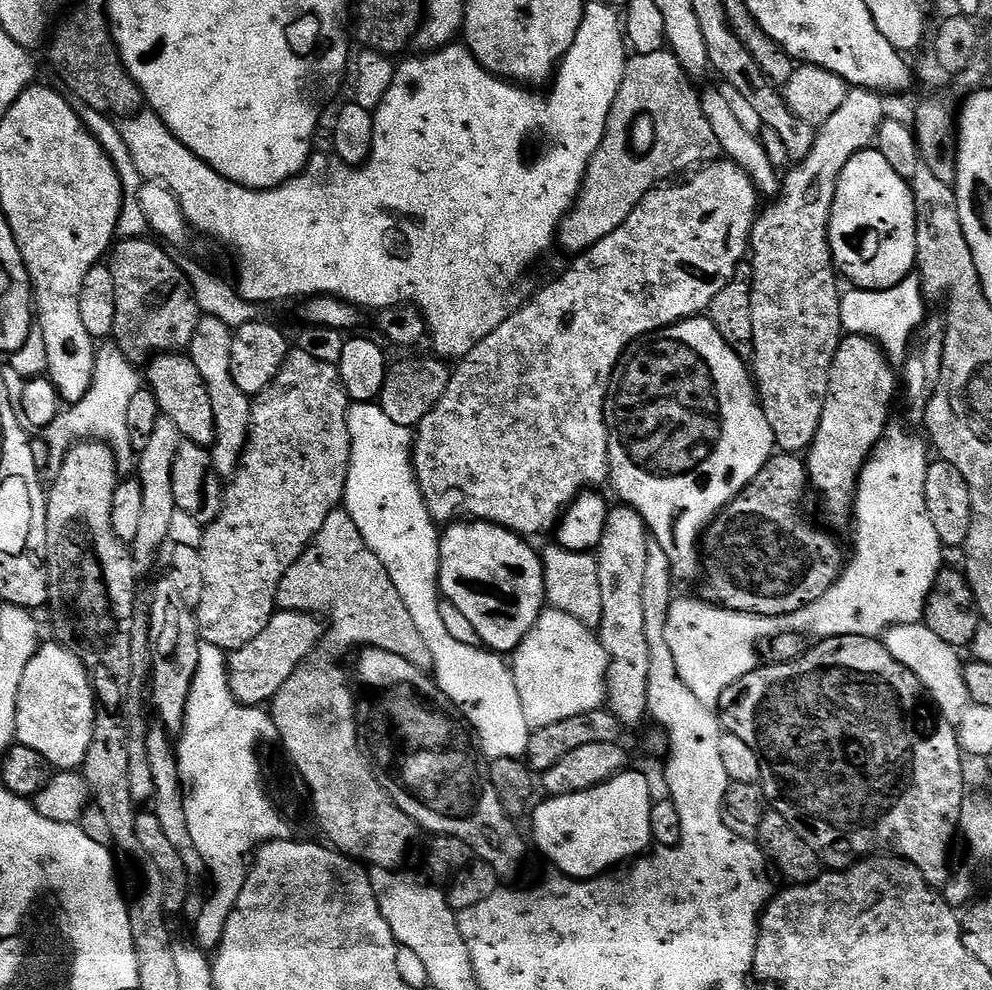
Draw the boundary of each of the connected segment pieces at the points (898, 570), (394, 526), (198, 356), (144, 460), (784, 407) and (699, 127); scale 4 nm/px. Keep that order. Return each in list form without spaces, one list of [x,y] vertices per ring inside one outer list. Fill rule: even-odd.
[[[894,432],[880,441],[860,472],[854,505],[856,553],[853,556],[851,553],[850,563],[836,585],[822,598],[818,598],[818,602],[785,616],[754,616],[722,608],[702,598],[691,600],[684,596],[681,600],[680,597],[673,599],[666,614],[666,646],[670,646],[670,654],[674,654],[674,666],[678,666],[682,682],[690,686],[694,698],[698,698],[702,706],[719,709],[724,691],[757,668],[756,644],[763,640],[771,642],[779,636],[816,636],[812,638],[817,641],[839,636],[880,638],[897,624],[919,624],[923,621],[928,595],[934,586],[936,575],[942,571],[942,545],[934,530],[934,522],[930,522],[930,514],[926,510],[926,470],[930,463],[930,448],[923,439],[915,440],[904,432]]]
[[[376,402],[353,403],[348,410],[348,429],[352,453],[343,507],[354,518],[362,538],[366,538],[366,546],[386,566],[386,574],[390,574],[390,582],[394,582],[402,602],[406,602],[414,627],[422,633],[426,646],[430,646],[431,675],[448,703],[472,729],[481,753],[489,761],[523,757],[528,751],[530,729],[511,667],[503,655],[455,640],[440,617],[442,532],[428,512],[416,481],[412,466],[413,429],[390,422]]]
[[[201,315],[198,326],[194,330],[194,338],[186,350],[186,354],[198,366],[198,374],[202,374],[202,382],[206,382],[206,391],[210,394],[212,407],[212,465],[221,478],[231,478],[240,467],[240,455],[248,441],[250,430],[250,414],[252,400],[234,382],[234,374],[230,374],[230,346],[233,329],[213,316]]]
[[[160,416],[157,425],[152,431],[146,448],[138,454],[138,481],[142,490],[142,520],[139,523],[138,533],[130,545],[130,555],[136,563],[137,573],[144,574],[150,569],[158,554],[158,547],[166,544],[170,534],[170,522],[176,512],[174,502],[174,466],[176,455],[180,453],[182,437],[178,426],[170,422],[170,418]]]
[[[852,88],[846,94],[846,102],[842,102],[842,106],[838,106],[838,110],[834,110],[834,114],[830,114],[830,118],[826,118],[824,124],[819,125],[814,138],[814,147],[810,150],[810,154],[806,156],[801,164],[795,165],[785,175],[782,180],[782,187],[779,196],[771,201],[772,204],[768,209],[761,211],[756,217],[755,224],[752,225],[752,238],[750,241],[750,263],[753,270],[753,297],[751,299],[751,317],[753,318],[753,355],[750,357],[750,368],[754,373],[754,383],[757,393],[760,397],[760,407],[766,414],[766,422],[770,422],[770,430],[776,439],[776,448],[780,452],[791,452],[793,454],[803,453],[812,447],[814,438],[818,434],[818,426],[822,422],[822,406],[826,402],[826,394],[828,393],[828,383],[830,382],[830,366],[834,362],[834,354],[838,350],[844,327],[842,326],[842,318],[840,317],[840,297],[842,295],[841,281],[838,279],[838,269],[832,262],[832,247],[828,244],[828,223],[830,222],[830,214],[834,206],[834,198],[838,190],[838,178],[842,174],[842,170],[846,166],[846,162],[850,162],[850,158],[854,158],[854,154],[864,152],[867,148],[873,147],[876,142],[878,130],[886,119],[884,113],[885,97],[878,92],[872,92],[868,88]]]
[[[669,49],[629,57],[622,85],[610,108],[602,141],[596,144],[571,211],[557,228],[557,245],[560,244],[570,256],[592,248],[626,222],[638,202],[674,174],[672,163],[683,151],[691,146],[714,142],[710,122],[701,110],[699,93],[690,83],[688,74]],[[642,115],[654,122],[654,144],[650,151],[637,156],[632,151],[631,132],[633,122]]]

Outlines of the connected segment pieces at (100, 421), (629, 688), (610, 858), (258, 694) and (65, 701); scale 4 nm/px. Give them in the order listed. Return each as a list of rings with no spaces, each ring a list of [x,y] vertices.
[[[114,342],[101,343],[96,349],[94,362],[94,378],[86,398],[82,398],[67,410],[61,411],[46,425],[42,438],[49,447],[49,464],[47,471],[55,474],[62,470],[66,454],[73,444],[86,440],[98,440],[108,445],[116,455],[117,465],[121,469],[133,467],[134,451],[131,446],[130,431],[127,430],[127,415],[130,400],[142,389],[142,376],[137,365],[132,364],[122,354],[122,350]]]
[[[621,503],[620,508],[609,507],[606,530],[602,530],[600,545],[594,550],[598,566],[598,587],[602,590],[602,618],[598,625],[600,644],[608,655],[607,711],[618,718],[625,729],[636,728],[649,715],[646,686],[650,674],[650,646],[646,642],[646,614],[642,606],[642,585],[646,583],[646,550],[650,533],[642,514],[630,505]]]
[[[632,771],[619,772],[597,788],[554,796],[545,799],[545,804],[535,805],[530,816],[532,832],[541,854],[557,873],[573,880],[590,880],[649,851],[653,843],[650,814],[654,795],[647,778]]]
[[[277,611],[266,630],[250,646],[242,646],[242,650],[228,656],[228,681],[237,702],[245,706],[264,706],[271,702],[294,670],[317,651],[325,631],[321,617],[311,612]]]
[[[59,642],[41,643],[34,658],[26,666],[22,674],[22,682],[18,686],[18,706],[16,707],[16,740],[22,746],[30,746],[30,750],[38,750],[42,758],[56,770],[83,769],[84,759],[90,750],[98,719],[98,701],[96,691],[92,688],[92,680],[83,662]]]

